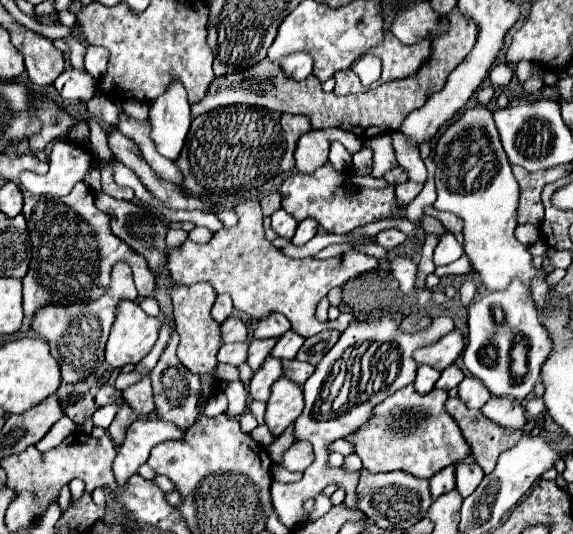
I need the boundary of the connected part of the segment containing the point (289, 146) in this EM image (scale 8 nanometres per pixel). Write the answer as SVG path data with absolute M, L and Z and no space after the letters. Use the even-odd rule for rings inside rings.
M223 106L193 118L183 152L175 160L183 174L181 188L199 198L221 198L263 186L277 174L295 166L295 146L299 136L311 130L307 116L271 112L251 106Z

